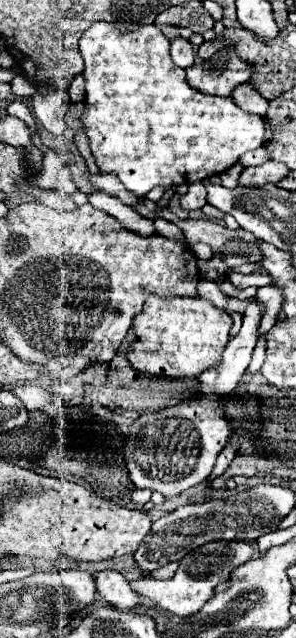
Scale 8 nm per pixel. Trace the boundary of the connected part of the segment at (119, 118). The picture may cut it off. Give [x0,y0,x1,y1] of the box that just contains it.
[80,21,266,197]

